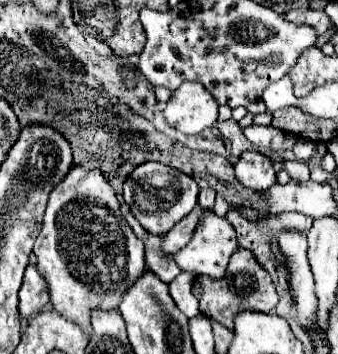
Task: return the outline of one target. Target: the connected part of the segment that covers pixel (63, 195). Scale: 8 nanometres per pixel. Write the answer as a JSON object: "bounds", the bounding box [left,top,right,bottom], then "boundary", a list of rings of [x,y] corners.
{"bounds":[33,155,145,335],"boundary":[[[91,155],[85,163],[75,165],[67,177],[51,191],[49,205],[43,217],[43,229],[35,239],[33,253],[37,255],[37,271],[45,277],[51,291],[53,307],[67,319],[79,323],[87,335],[91,335],[89,313],[91,309],[117,309],[123,291],[135,283],[135,279],[145,271],[143,261],[143,241],[137,239],[129,223],[121,213],[121,203],[109,179],[101,171],[101,159]]]}

